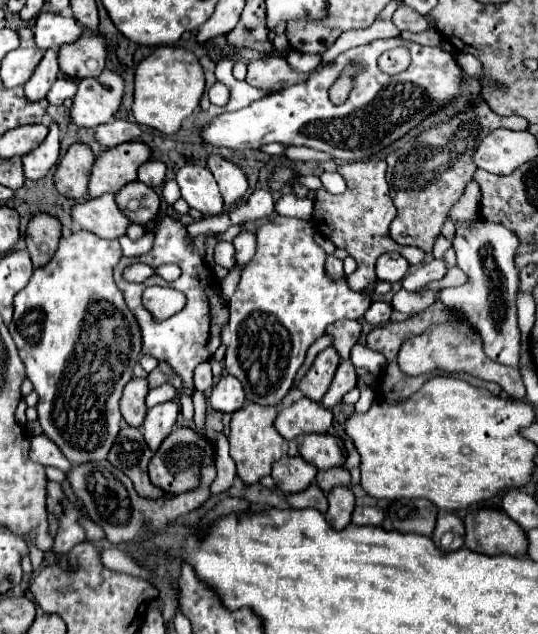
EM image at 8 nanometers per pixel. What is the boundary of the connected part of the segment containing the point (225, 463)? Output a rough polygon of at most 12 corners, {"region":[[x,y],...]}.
{"region":[[225,436],[217,440],[215,468],[217,478],[211,492],[231,488],[235,480],[235,462],[229,456]]}

